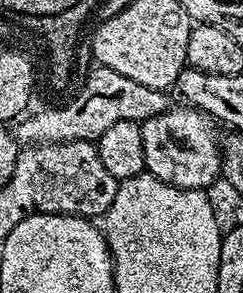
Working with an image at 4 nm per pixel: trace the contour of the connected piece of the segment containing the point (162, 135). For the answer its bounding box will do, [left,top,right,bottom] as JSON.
[141,104,223,190]

